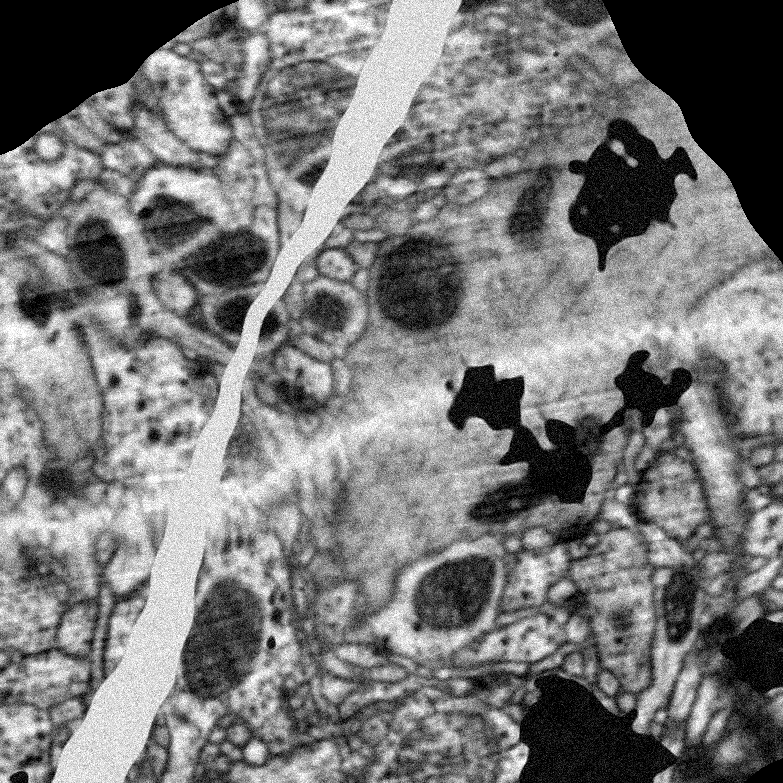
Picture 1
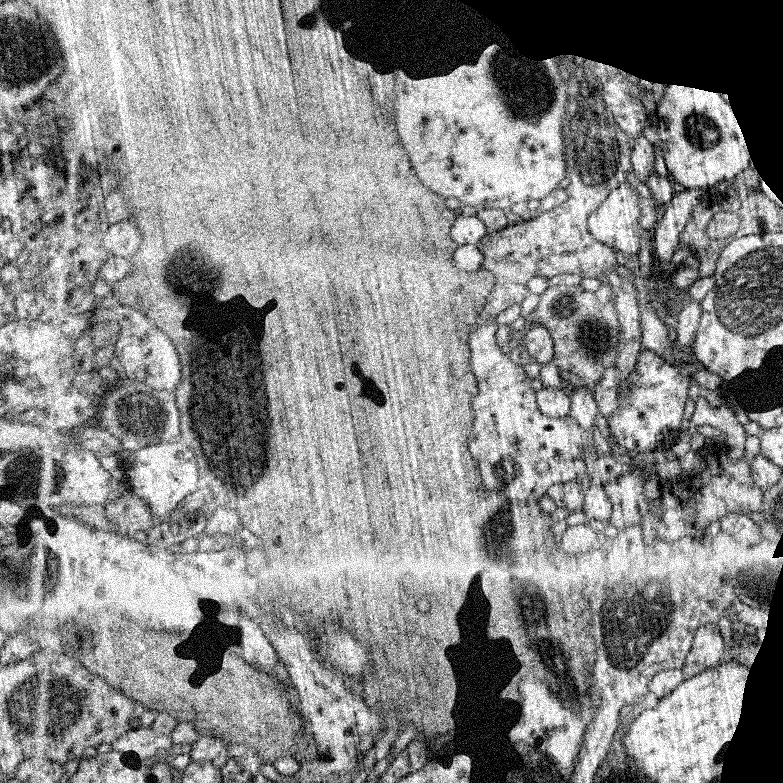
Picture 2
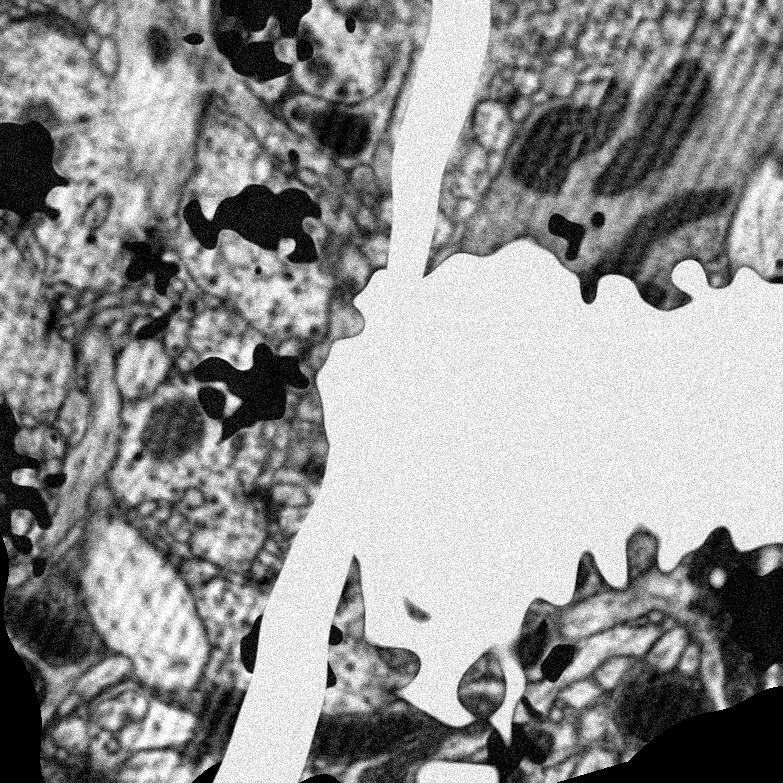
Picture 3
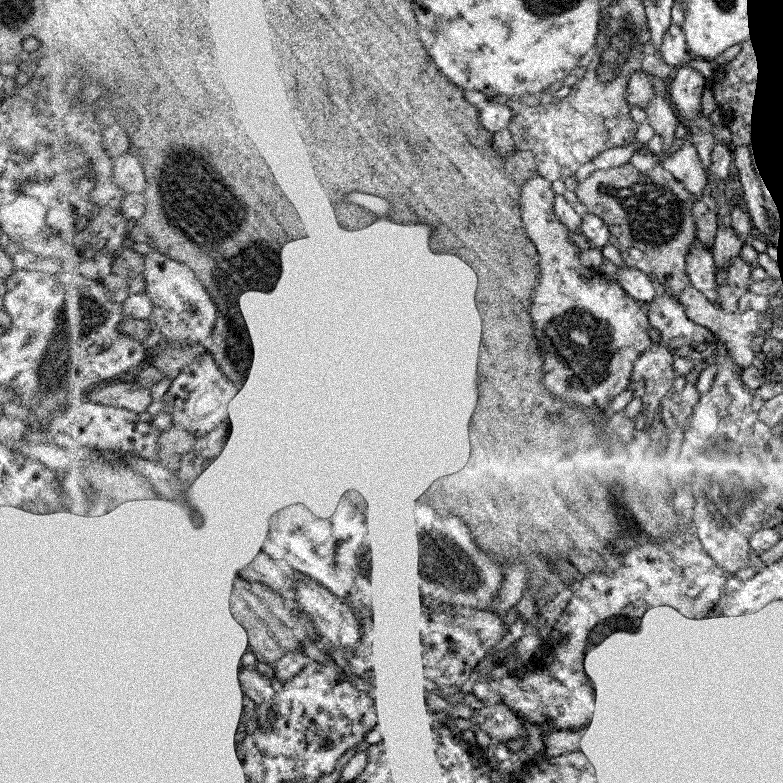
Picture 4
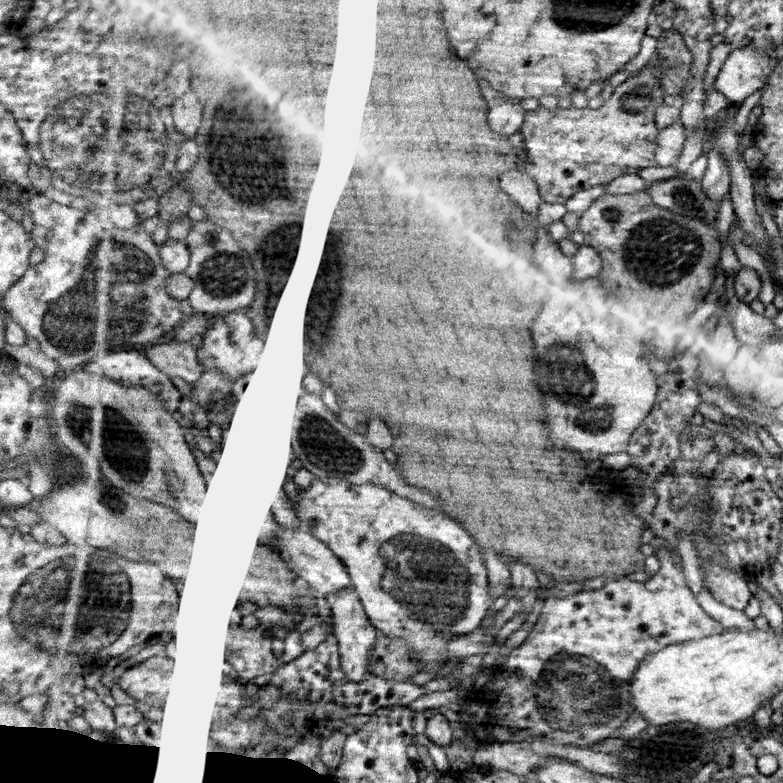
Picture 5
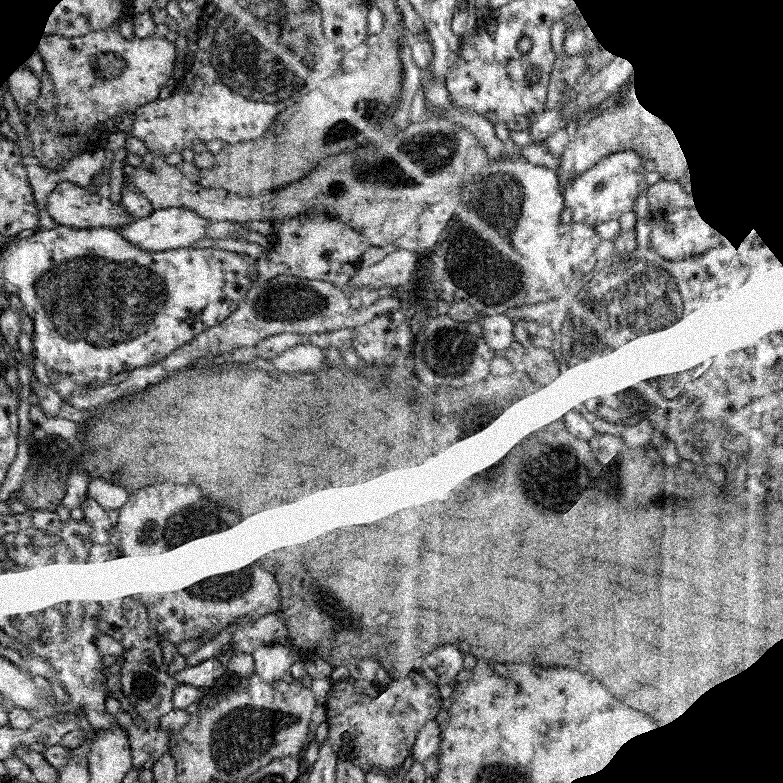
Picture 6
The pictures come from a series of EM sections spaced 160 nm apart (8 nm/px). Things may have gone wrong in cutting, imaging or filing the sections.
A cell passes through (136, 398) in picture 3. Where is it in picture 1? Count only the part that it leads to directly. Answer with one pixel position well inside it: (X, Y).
(135, 564)

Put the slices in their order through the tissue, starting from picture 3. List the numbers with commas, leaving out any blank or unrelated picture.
3, 1, 6, 5, 4, 2

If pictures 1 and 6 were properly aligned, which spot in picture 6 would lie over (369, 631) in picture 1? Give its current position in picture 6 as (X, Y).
(145, 455)

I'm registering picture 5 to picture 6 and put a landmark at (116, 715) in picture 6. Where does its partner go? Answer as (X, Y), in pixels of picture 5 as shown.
(732, 381)

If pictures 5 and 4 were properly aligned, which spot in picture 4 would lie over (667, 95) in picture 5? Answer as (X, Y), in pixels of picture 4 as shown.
(624, 66)

